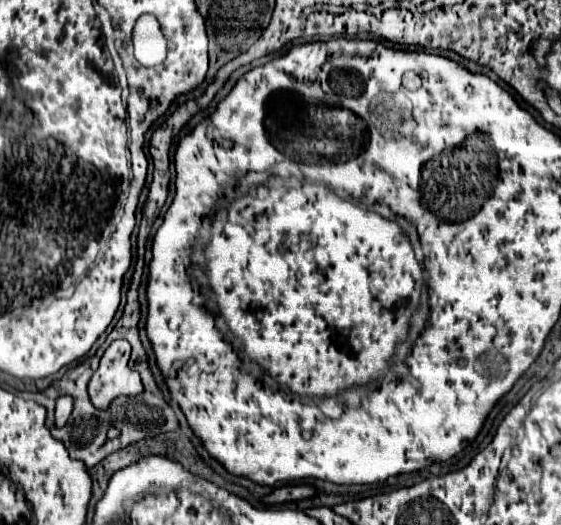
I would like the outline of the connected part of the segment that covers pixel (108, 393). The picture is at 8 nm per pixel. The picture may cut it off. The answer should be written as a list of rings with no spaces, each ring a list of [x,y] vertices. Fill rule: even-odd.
[[[115,340],[109,344],[101,358],[99,370],[89,380],[89,400],[97,410],[108,410],[111,402],[121,394],[143,392],[141,378],[127,366],[131,346],[127,340]]]

